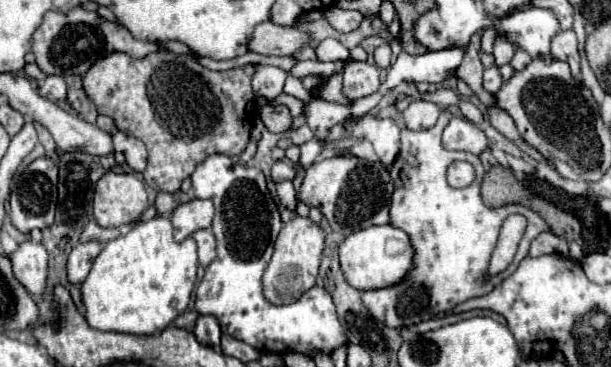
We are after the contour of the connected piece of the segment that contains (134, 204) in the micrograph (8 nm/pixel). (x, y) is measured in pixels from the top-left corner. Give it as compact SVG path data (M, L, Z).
M107 171L95 187L93 215L101 227L121 227L135 221L149 205L145 185L131 173Z

